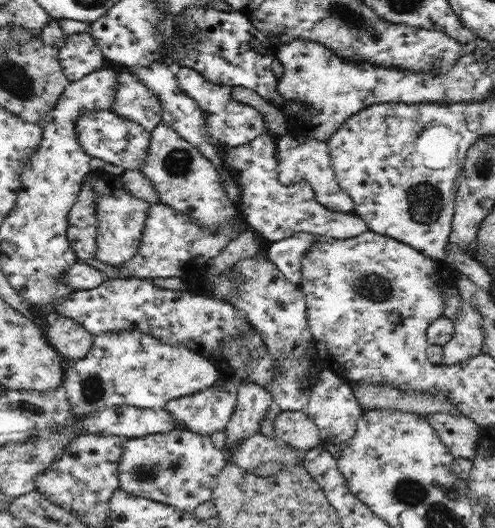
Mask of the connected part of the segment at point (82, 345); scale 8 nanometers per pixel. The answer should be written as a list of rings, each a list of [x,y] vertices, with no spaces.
[[[52,317],[43,328],[46,339],[69,361],[84,357],[93,344],[92,334],[75,319]]]

